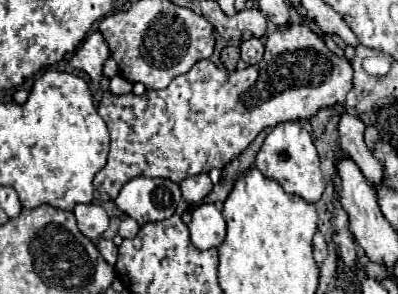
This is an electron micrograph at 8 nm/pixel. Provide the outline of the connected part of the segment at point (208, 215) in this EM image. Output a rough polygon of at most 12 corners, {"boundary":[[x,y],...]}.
{"boundary":[[213,203],[191,213],[191,243],[199,251],[219,247],[225,219]]}

